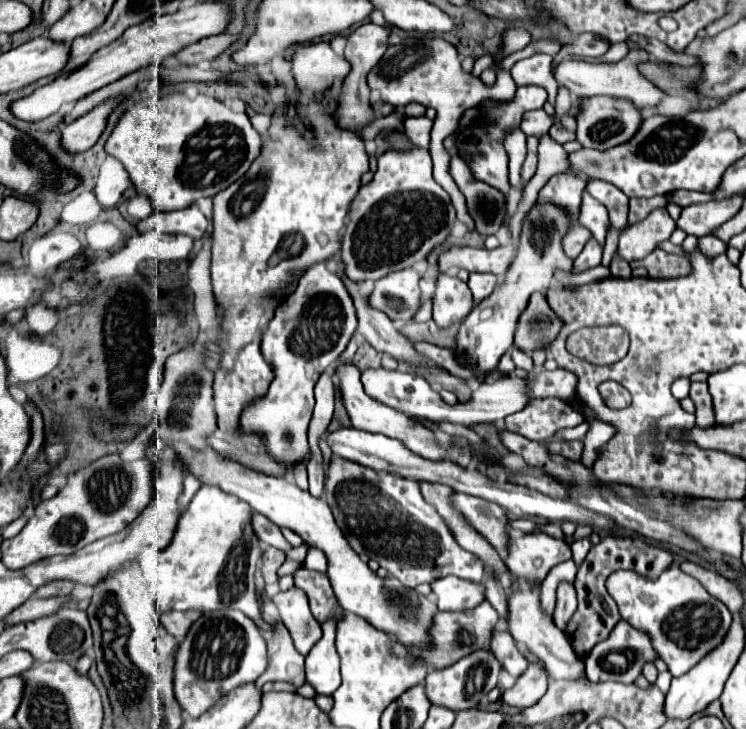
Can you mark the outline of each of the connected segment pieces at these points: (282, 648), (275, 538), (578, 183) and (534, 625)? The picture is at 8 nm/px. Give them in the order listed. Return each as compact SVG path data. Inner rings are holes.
M276 620L272 624L272 642L278 644L278 650L274 654L270 654L270 662L266 672L256 680L258 686L262 686L264 682L274 682L274 680L284 680L294 684L294 688L300 688L306 680L304 680L304 656L294 648L290 634L286 632L286 626L282 624L282 620Z
M254 514L254 518L252 518L252 526L254 526L254 532L258 534L260 542L264 542L264 544L268 544L268 546L282 548L284 552L292 548L292 544L282 536L280 528L278 528L274 522L270 522L266 516L262 516L262 514Z
M570 172L554 174L540 190L540 200L554 202L554 204L566 208L570 212L572 220L576 220L578 212L580 212L584 186L586 186L586 180L582 180L582 176L570 176Z
M514 584L512 588L514 592L510 594L508 598L508 630L510 634L514 636L514 640L528 648L534 656L538 656L548 674L554 678L554 680L578 680L584 676L584 662L578 660L578 656L572 652L566 636L554 626L554 622L542 612L540 608L540 592L534 590L534 592L522 592L518 584Z

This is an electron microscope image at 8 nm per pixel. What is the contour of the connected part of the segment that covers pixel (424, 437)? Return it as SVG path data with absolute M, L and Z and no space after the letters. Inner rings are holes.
M344 364L338 368L336 372L338 376L338 386L342 390L342 398L344 398L344 406L350 414L350 420L352 420L352 426L354 428L362 428L366 432L382 432L390 438L396 438L396 440L402 440L402 444L410 450L410 452L416 452L418 456L426 458L426 460L446 460L446 448L436 440L434 432L430 428L426 428L422 422L394 410L394 408L388 408L386 404L380 404L376 400L372 400L370 396L366 396L364 388L362 388L362 382L360 382L360 372L356 366L352 364Z

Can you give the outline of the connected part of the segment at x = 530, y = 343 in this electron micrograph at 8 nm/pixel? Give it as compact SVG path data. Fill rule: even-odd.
M532 296L518 320L514 344L526 354L532 354L532 350L536 348L548 348L548 344L558 336L560 328L562 322L550 310L546 298Z

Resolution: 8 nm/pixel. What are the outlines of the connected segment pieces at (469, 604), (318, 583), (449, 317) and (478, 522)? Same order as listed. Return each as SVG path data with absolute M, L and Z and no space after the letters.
M448 576L432 582L432 590L436 594L438 610L446 610L446 612L472 610L478 604L482 604L482 600L486 600L482 584L470 584L468 580L456 576Z
M300 568L296 572L296 586L308 594L310 610L320 624L332 616L342 618L342 608L336 602L336 596L332 592L332 586L326 574Z
M442 274L434 292L434 322L440 328L448 328L454 322L462 322L474 306L472 292L466 282L454 274Z
M456 494L454 506L468 518L468 522L500 552L500 556L506 556L506 544L510 542L508 536L508 516L504 508L498 508L498 504L490 504L488 500L470 496L470 494Z

